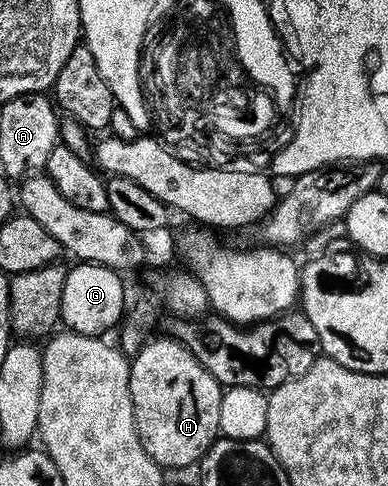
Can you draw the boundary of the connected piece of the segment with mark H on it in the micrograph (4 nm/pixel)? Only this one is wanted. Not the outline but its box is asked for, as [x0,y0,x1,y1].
[129,337,223,466]

